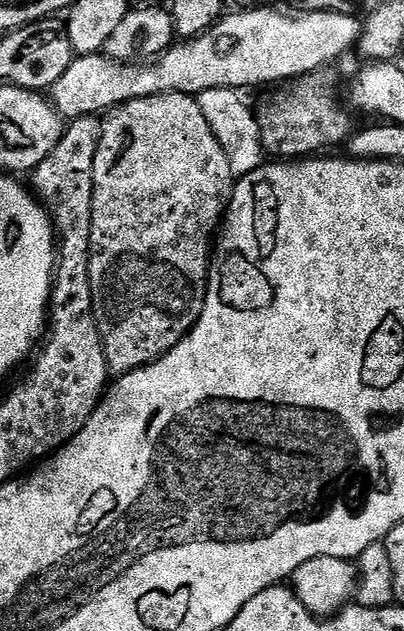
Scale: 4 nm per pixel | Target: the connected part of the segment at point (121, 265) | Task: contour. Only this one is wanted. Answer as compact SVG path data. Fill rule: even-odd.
M181 92L154 94L146 98L128 100L117 108L109 108L100 120L100 141L94 154L92 171L92 225L90 226L90 290L92 291L92 313L102 338L104 353L108 359L108 371L112 374L136 372L147 364L152 364L165 356L170 349L178 346L183 336L187 336L202 314L202 306L208 289L208 265L212 262L214 237L221 227L228 201L232 198L234 177L226 152L219 145L210 124L202 114L197 97Z

